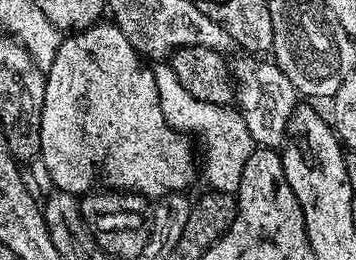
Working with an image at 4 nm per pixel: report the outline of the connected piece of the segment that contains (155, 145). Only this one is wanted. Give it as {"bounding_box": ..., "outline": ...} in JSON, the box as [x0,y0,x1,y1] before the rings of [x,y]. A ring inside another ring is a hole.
{"bounding_box":[40,23,196,199],"outline":[[[99,23],[63,36],[60,51],[56,51],[56,59],[52,63],[52,67],[45,70],[45,75],[44,111],[40,119],[40,147],[42,148],[40,162],[42,161],[43,167],[46,168],[47,175],[54,180],[54,183],[52,183],[54,189],[65,189],[68,193],[85,195],[95,187],[101,187],[106,191],[140,193],[147,199],[161,199],[168,196],[169,193],[189,190],[189,185],[194,181],[194,173],[196,177],[195,146],[194,149],[190,146],[191,138],[187,134],[173,129],[164,119],[164,111],[160,111],[160,95],[156,91],[153,68],[135,51],[132,43],[128,43],[124,31],[120,31],[118,25]]]}

